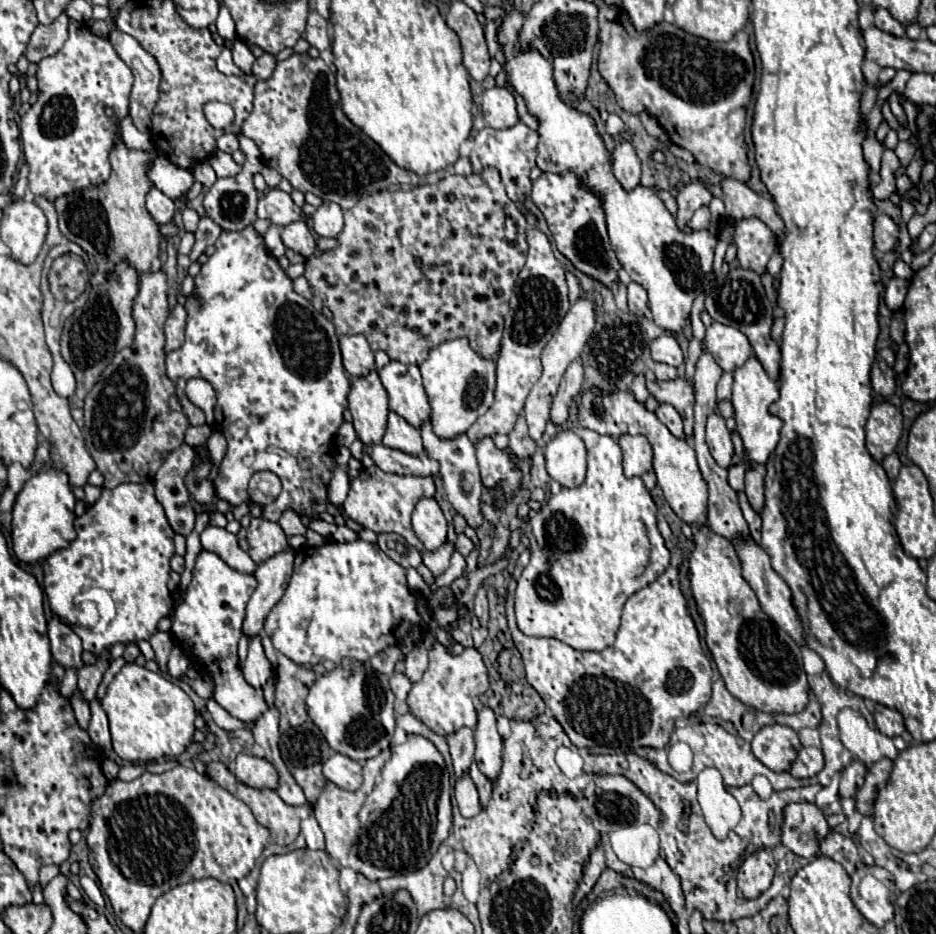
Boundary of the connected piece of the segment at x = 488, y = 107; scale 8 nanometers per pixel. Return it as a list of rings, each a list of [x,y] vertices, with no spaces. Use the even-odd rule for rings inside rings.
[[[496,86],[496,88],[484,90],[480,108],[484,114],[484,122],[490,128],[498,128],[498,130],[512,128],[520,120],[516,112],[516,100],[512,92],[506,88]]]

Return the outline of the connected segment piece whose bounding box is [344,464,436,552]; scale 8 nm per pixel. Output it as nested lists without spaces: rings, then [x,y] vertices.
[[[378,466],[362,468],[360,474],[350,482],[350,492],[344,502],[344,512],[360,522],[364,528],[374,530],[376,534],[384,532],[396,532],[404,536],[416,550],[424,550],[424,544],[418,540],[418,536],[412,530],[410,514],[414,510],[414,504],[424,496],[434,496],[434,482],[430,476],[400,476],[400,474],[386,474]]]

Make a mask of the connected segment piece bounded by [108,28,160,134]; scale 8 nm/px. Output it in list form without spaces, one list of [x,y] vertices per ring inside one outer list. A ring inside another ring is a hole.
[[[112,30],[108,36],[112,48],[116,54],[130,66],[134,74],[134,86],[130,94],[130,112],[134,126],[150,134],[152,130],[152,108],[158,100],[158,82],[160,82],[160,70],[156,66],[156,60],[134,40],[130,34],[124,34],[120,30]]]

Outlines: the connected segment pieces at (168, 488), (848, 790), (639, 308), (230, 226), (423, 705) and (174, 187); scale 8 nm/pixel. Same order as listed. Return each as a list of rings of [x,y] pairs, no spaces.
[[[182,444],[176,452],[170,452],[164,458],[164,464],[154,476],[156,500],[164,506],[172,530],[182,536],[188,536],[196,522],[192,500],[184,488],[184,476],[188,474],[188,468],[192,468],[194,456],[194,448]]]
[[[854,760],[848,764],[848,768],[842,770],[842,780],[840,780],[840,796],[852,798],[858,790],[858,786],[864,782],[868,768],[866,764],[860,764],[860,760]]]
[[[636,282],[628,284],[628,308],[630,312],[636,312],[636,314],[644,314],[648,310],[646,290]]]
[[[238,134],[240,150],[245,154],[244,168],[240,174],[230,176],[230,178],[218,178],[216,184],[206,192],[204,198],[204,208],[206,214],[220,224],[224,230],[242,230],[244,226],[252,224],[256,220],[256,204],[258,204],[258,190],[254,188],[253,176],[260,173],[264,167],[262,155],[254,144],[253,140]]]
[[[430,632],[422,634],[420,646],[428,650],[430,664],[422,680],[414,682],[408,694],[410,712],[418,720],[428,724],[436,734],[442,734],[442,736],[448,736],[462,726],[470,726],[470,728],[476,726],[474,698],[488,690],[488,672],[486,672],[480,652],[476,648],[466,648],[462,654],[452,656]]]
[[[156,158],[148,172],[148,178],[154,182],[158,190],[162,190],[172,200],[178,200],[180,194],[188,192],[194,182],[188,170],[174,166],[168,158]]]

